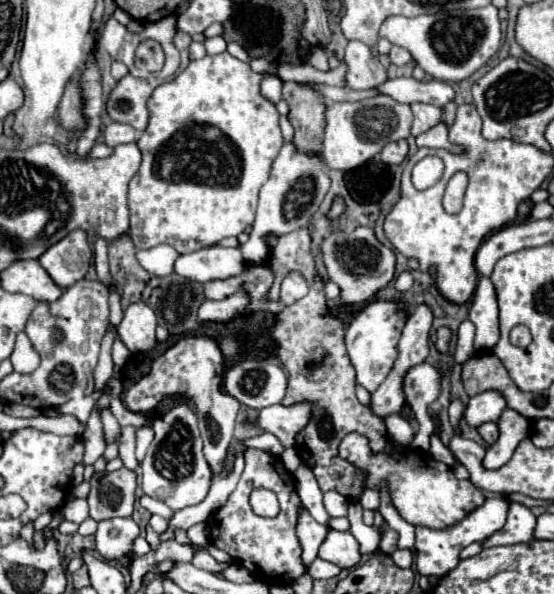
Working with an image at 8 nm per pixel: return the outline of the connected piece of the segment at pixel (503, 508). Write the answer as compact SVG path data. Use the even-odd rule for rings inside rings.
M503 496L487 498L483 506L473 510L469 516L465 516L453 528L431 530L431 528L417 526L415 528L415 532L417 532L417 542L415 542L415 548L417 548L417 572L421 576L439 576L439 578L445 576L447 572L451 572L457 566L459 552L465 546L469 546L471 542L483 542L485 538L493 536L495 532L499 532L505 526L507 514L509 514L509 506L511 506L511 502L507 498L503 498Z

